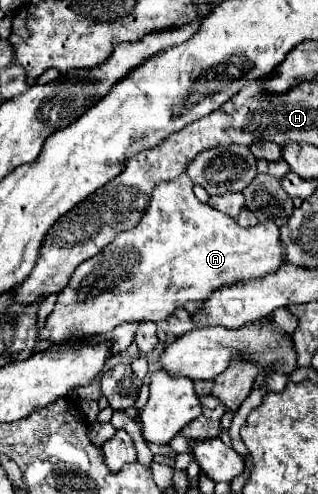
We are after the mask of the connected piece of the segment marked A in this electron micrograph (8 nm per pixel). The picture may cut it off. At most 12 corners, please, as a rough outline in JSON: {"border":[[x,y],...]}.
{"border":[[187,175],[77,267],[39,331],[63,343],[281,267]]}

